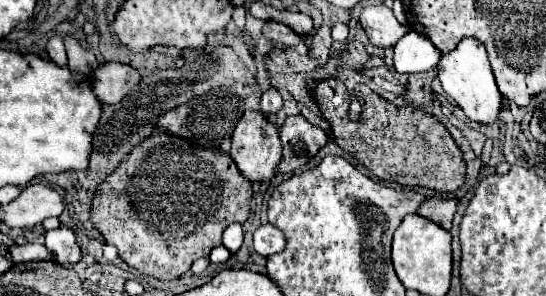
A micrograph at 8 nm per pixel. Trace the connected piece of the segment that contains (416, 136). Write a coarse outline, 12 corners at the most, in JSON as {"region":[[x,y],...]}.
{"region":[[343,81],[311,83],[333,139],[381,181],[463,185],[445,125]]}

